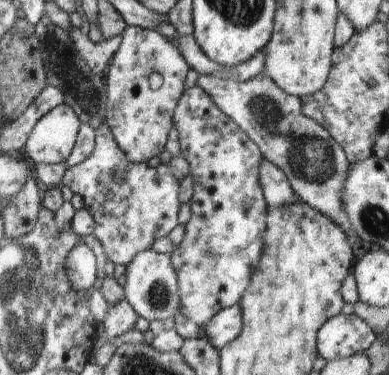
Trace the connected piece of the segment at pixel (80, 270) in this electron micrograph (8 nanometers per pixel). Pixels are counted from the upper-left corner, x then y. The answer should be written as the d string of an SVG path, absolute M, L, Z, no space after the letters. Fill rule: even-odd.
M84 243L77 244L68 253L65 269L71 287L79 293L87 292L95 278L93 251Z

